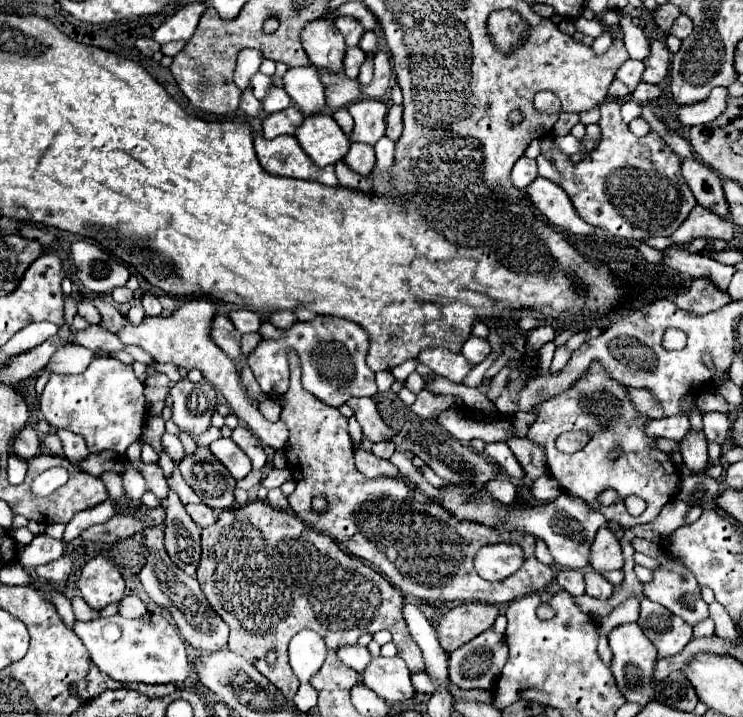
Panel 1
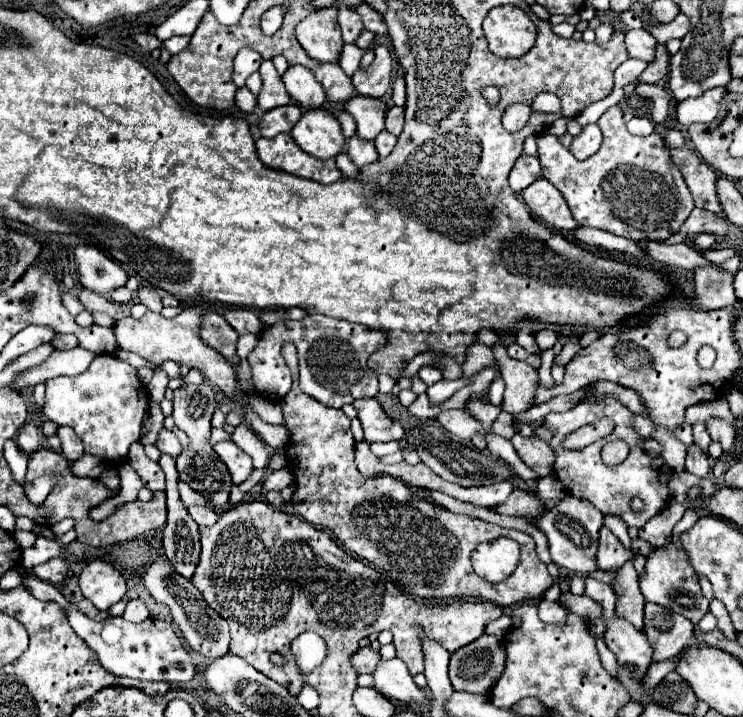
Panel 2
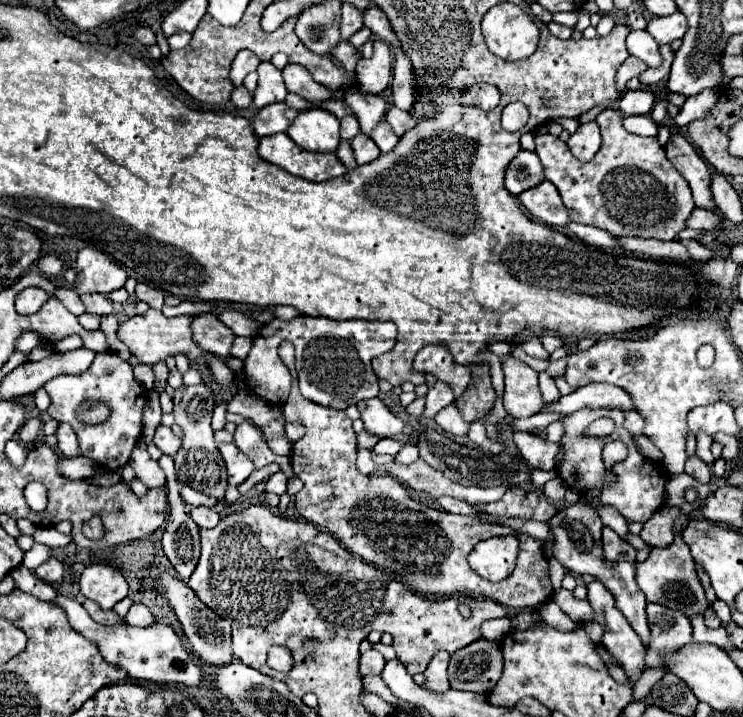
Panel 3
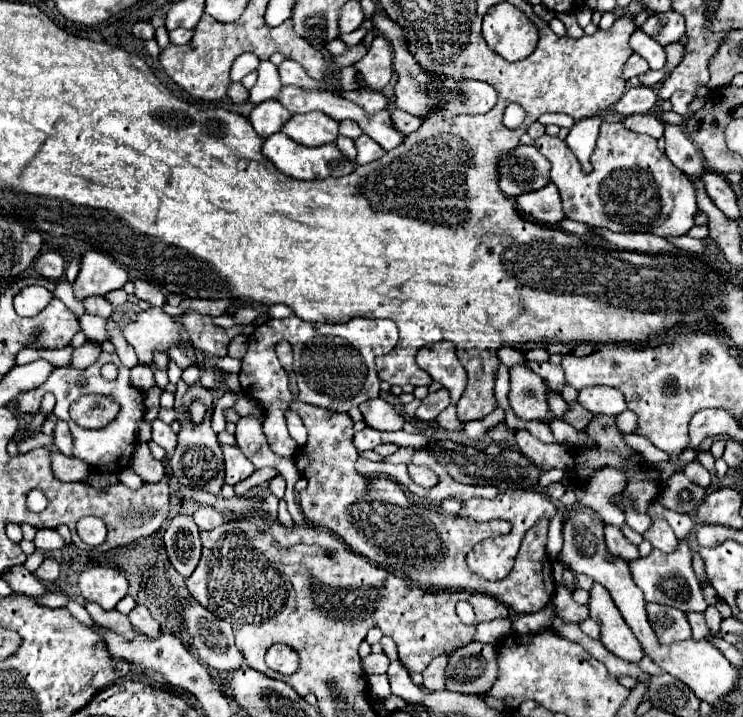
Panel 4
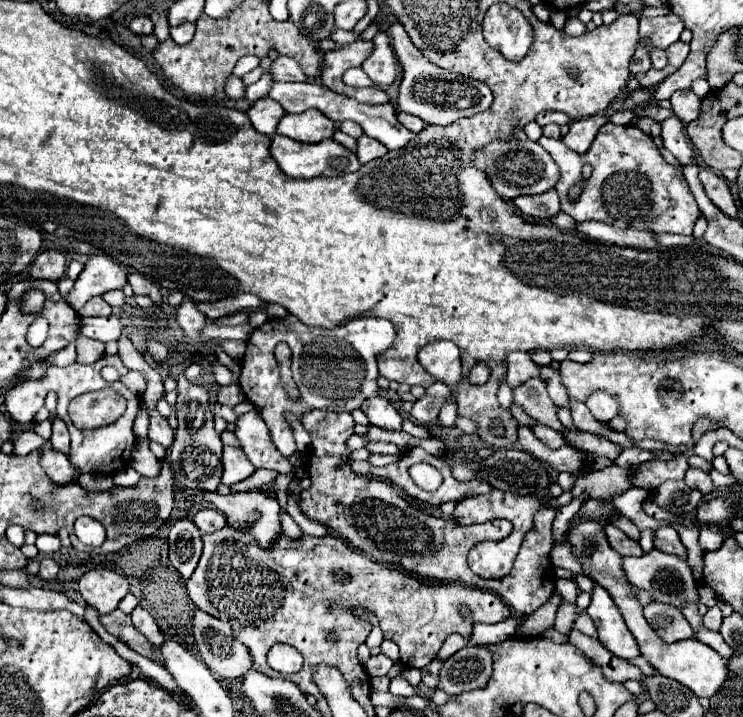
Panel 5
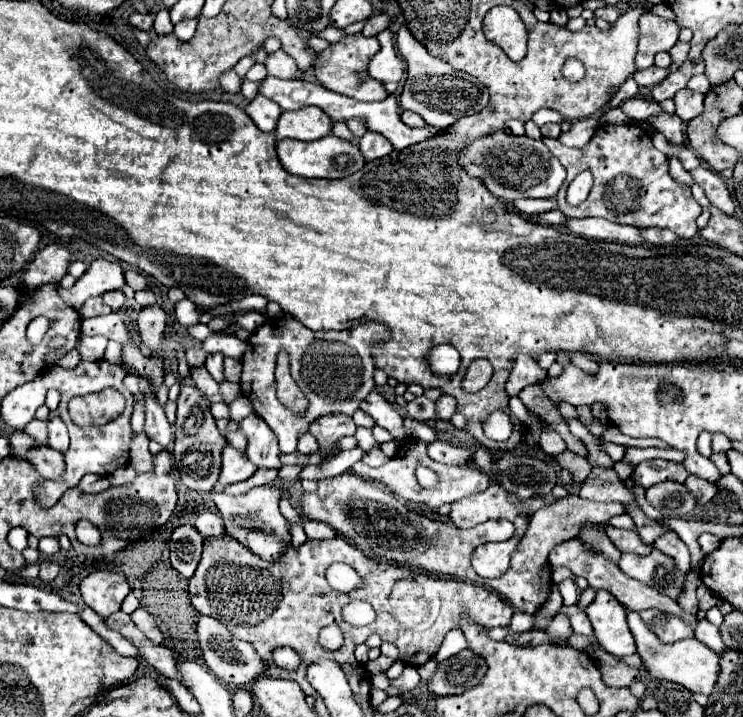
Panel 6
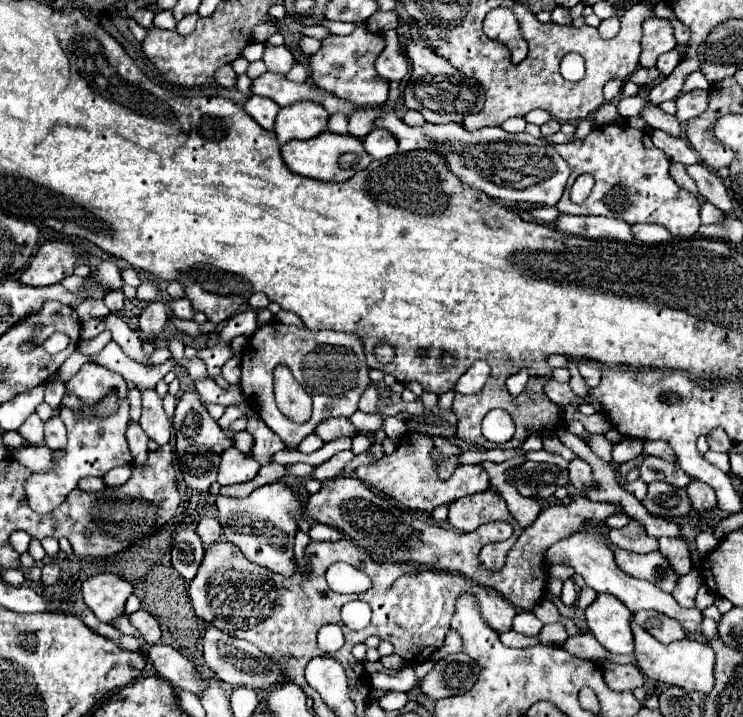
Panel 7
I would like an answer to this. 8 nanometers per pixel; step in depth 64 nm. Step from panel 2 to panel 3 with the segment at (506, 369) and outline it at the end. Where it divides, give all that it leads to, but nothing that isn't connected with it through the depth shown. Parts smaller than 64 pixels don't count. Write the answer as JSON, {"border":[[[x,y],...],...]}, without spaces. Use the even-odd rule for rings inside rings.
{"border":[[[510,356],[502,360],[502,372],[506,378],[502,396],[506,414],[512,418],[528,418],[540,412],[544,400],[538,390],[538,372]]]}

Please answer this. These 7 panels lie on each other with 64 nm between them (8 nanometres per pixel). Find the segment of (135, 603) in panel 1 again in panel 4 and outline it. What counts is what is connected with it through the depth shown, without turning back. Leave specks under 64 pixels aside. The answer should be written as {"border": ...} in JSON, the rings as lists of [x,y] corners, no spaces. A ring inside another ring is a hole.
{"border":[[[136,604],[136,606],[134,606],[134,610],[128,614],[128,618],[130,618],[132,626],[134,626],[136,630],[144,632],[144,634],[156,636],[156,632],[160,632],[158,622],[156,622],[156,620],[150,616],[150,612],[148,612],[148,608],[146,608],[146,606]]]}

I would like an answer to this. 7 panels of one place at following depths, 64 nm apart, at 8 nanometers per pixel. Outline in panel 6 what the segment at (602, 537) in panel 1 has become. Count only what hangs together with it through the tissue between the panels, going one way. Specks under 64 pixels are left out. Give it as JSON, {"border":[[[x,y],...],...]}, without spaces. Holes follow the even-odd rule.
{"border":[[[606,526],[606,534],[620,552],[632,552],[632,554],[638,554],[638,556],[646,556],[652,550],[650,546],[642,544],[642,540],[640,540],[640,536],[636,532]]]}

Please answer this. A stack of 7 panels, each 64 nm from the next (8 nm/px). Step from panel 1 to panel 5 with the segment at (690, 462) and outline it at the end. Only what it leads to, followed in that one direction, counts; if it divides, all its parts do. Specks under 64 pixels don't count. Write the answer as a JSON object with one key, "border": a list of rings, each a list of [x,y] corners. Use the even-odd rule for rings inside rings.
{"border":[[[688,468],[684,480],[686,480],[686,484],[688,484],[690,488],[698,488],[702,494],[708,494],[708,492],[714,488],[708,472],[704,472],[704,470],[700,470],[700,468]]]}

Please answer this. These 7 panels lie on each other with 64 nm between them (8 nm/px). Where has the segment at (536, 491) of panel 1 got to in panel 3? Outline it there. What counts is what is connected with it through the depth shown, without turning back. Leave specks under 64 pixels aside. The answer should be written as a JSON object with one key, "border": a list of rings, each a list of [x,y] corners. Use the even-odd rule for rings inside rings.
{"border":[[[552,478],[550,482],[546,482],[544,484],[544,496],[548,498],[548,500],[552,500],[552,502],[558,502],[558,500],[562,500],[564,498],[564,494],[566,494],[566,484],[560,480],[560,478]]]}

